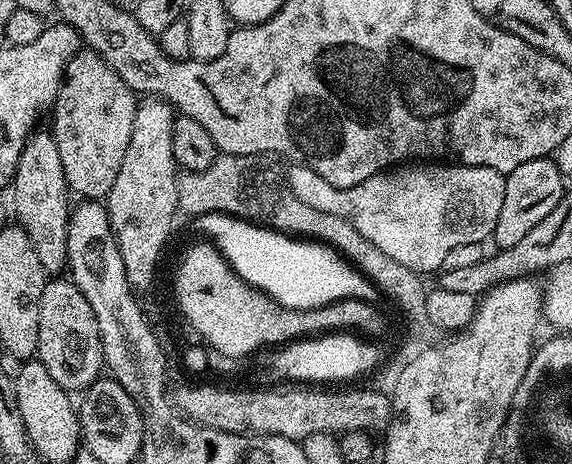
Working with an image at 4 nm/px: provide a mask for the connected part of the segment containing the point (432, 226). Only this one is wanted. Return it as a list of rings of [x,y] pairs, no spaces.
[[[298,164],[286,171],[287,187],[297,196],[297,200],[309,204],[309,208],[321,208],[325,212],[333,212],[333,216],[341,216],[365,236],[381,252],[386,252],[392,260],[405,264],[405,268],[413,268],[420,272],[438,271],[442,261],[453,248],[465,244],[486,243],[494,235],[497,216],[501,216],[501,204],[505,204],[506,177],[493,168],[480,166],[460,166],[458,164],[403,164],[398,168],[388,168],[369,176],[369,180],[361,180],[361,184],[353,184],[353,188],[337,188],[329,184],[329,180],[321,180],[313,168]]]

